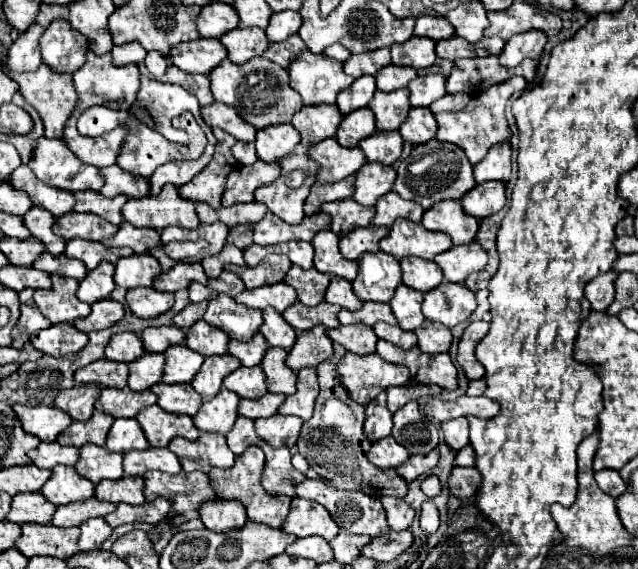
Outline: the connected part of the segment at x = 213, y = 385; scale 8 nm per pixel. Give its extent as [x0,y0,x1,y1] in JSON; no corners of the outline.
[191,353,241,399]

